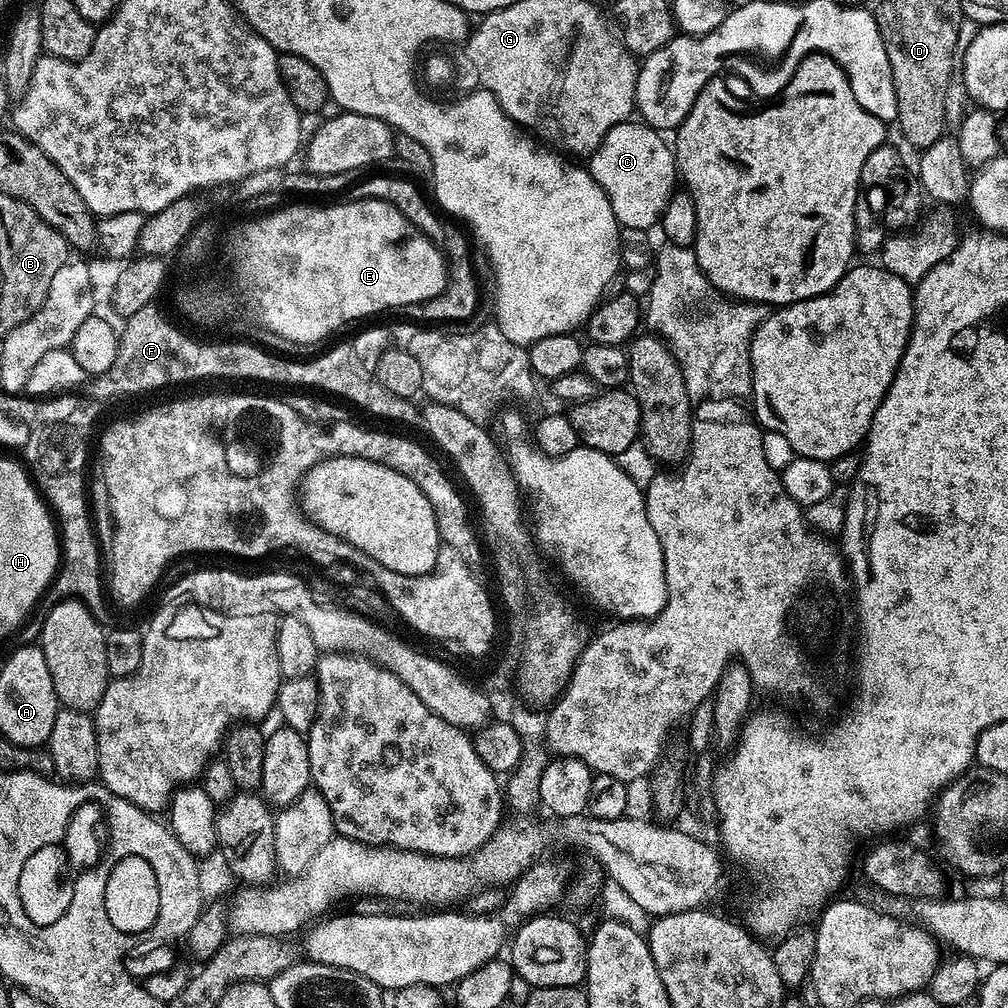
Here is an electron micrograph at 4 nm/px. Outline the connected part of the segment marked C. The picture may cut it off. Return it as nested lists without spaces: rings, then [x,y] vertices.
[[[625,122],[614,126],[602,138],[586,167],[594,182],[610,198],[616,220],[625,228],[651,229],[659,221],[678,184],[676,157],[657,129],[643,122]]]

